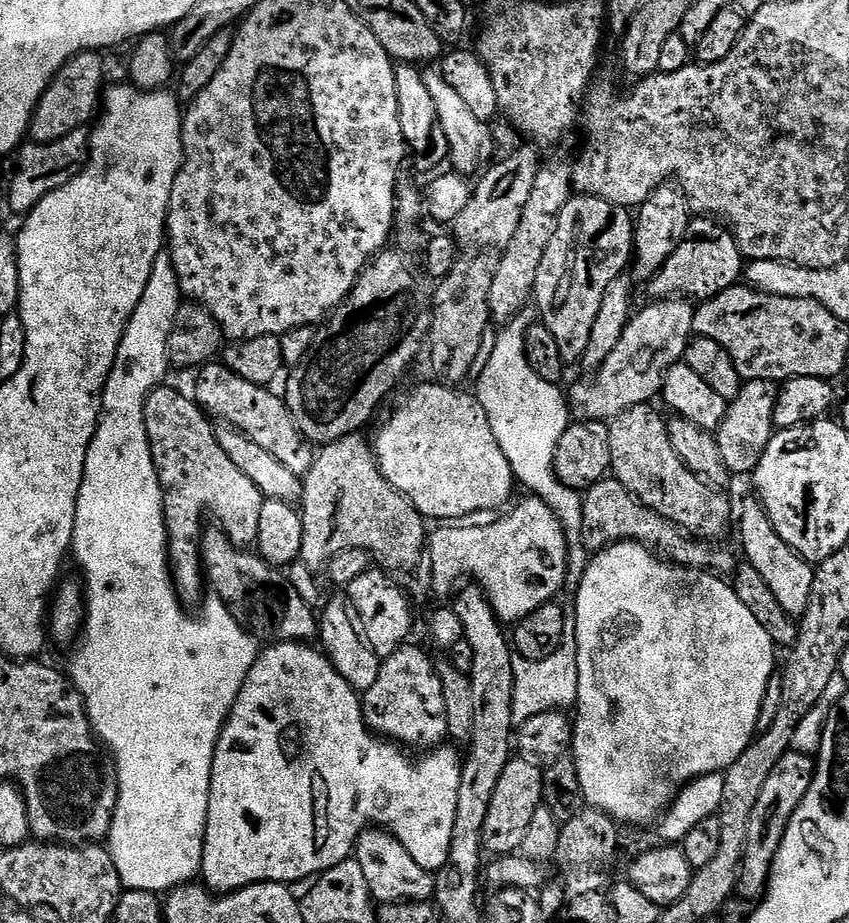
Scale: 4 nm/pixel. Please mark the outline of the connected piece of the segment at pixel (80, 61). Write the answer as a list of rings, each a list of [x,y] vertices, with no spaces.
[[[99,51],[79,52],[73,60],[64,63],[62,70],[58,70],[32,116],[30,136],[35,143],[49,144],[58,138],[66,138],[66,134],[85,127],[89,123],[87,120],[91,121],[97,115],[98,105],[106,88],[104,60],[100,56],[103,55]]]

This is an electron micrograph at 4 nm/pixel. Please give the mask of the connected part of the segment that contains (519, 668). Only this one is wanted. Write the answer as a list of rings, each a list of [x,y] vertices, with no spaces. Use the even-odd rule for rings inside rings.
[[[569,618],[564,627],[562,646],[545,660],[512,661],[514,674],[514,698],[512,699],[512,722],[519,726],[525,724],[534,714],[568,710],[578,698],[578,642],[576,641],[576,621]]]

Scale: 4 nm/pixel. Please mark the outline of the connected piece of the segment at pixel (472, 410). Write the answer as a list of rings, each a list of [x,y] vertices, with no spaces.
[[[444,382],[435,383],[436,384],[424,384],[421,388],[414,389],[413,392],[409,394],[408,401],[381,426],[380,433],[377,434],[376,440],[374,439],[374,451],[382,474],[388,479],[390,486],[402,493],[402,495],[420,511],[420,515],[429,521],[460,522],[463,521],[460,520],[463,516],[472,516],[475,512],[492,512],[495,508],[500,507],[503,509],[505,505],[513,499],[512,488],[514,489],[514,477],[510,462],[506,462],[506,454],[502,454],[502,450],[494,438],[494,430],[490,430],[490,422],[486,418],[486,410],[482,410],[479,400],[476,399],[471,391],[460,392],[464,390],[457,390],[455,387],[449,386]]]

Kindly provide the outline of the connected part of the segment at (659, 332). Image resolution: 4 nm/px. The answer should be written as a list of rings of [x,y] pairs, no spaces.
[[[652,302],[649,308],[629,319],[618,346],[610,353],[610,358],[595,369],[593,380],[584,380],[567,393],[570,412],[577,421],[599,420],[611,422],[632,407],[642,407],[655,401],[664,387],[664,376],[674,365],[681,363],[694,336],[692,317],[694,308],[688,302]]]

